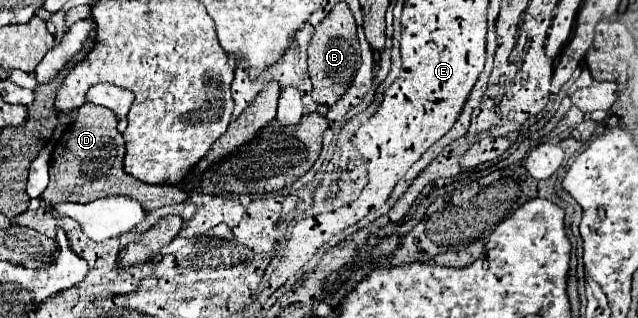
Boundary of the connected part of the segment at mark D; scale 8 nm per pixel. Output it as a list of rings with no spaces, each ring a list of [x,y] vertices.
[[[84,103],[78,109],[78,117],[72,125],[66,127],[64,135],[60,137],[58,145],[52,151],[50,159],[50,185],[42,193],[42,199],[48,205],[74,201],[74,203],[88,203],[94,199],[100,199],[104,195],[126,195],[130,199],[136,199],[146,211],[182,203],[188,195],[182,193],[174,185],[146,185],[138,179],[132,179],[124,167],[124,139],[116,129],[118,119],[110,109]]]

